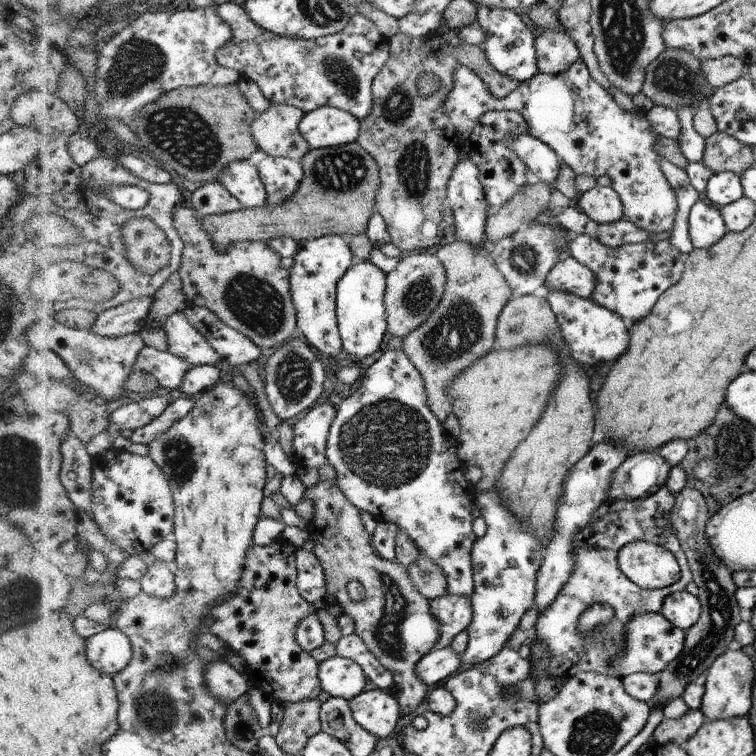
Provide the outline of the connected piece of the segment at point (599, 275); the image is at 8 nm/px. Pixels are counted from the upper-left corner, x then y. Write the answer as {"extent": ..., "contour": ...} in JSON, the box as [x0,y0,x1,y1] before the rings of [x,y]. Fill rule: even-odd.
{"extent":[568,234,688,327],"contour":[[[581,234],[574,236],[569,248],[568,254],[579,260],[580,264],[587,265],[595,273],[598,283],[590,300],[611,309],[612,312],[619,313],[628,327],[652,314],[660,295],[682,278],[688,260],[688,254],[678,251],[668,239],[610,248],[600,244],[600,240],[592,236]]]}

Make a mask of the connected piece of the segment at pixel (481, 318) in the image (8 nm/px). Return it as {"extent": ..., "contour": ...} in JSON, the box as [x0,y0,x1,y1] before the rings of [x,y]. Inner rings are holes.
{"extent":[402,240,512,422],"contour":[[[462,240],[439,247],[435,255],[447,269],[443,299],[426,322],[403,338],[402,349],[423,374],[427,404],[440,422],[452,413],[454,404],[447,389],[456,376],[493,350],[499,316],[512,296],[511,285],[490,256],[491,247],[489,243],[476,246]]]}

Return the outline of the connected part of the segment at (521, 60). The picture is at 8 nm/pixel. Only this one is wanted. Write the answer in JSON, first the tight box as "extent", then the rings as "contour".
{"extent":[477,4,540,83],"contour":[[[478,4],[477,22],[486,34],[486,40],[480,47],[484,50],[492,68],[496,68],[500,74],[518,80],[520,83],[534,78],[540,72],[534,48],[535,30],[522,15],[512,10],[488,8]]]}

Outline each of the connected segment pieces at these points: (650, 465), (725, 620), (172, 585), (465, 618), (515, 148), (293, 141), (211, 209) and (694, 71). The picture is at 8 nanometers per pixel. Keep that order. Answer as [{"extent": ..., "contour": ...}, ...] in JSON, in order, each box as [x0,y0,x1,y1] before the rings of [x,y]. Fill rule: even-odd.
[{"extent":[608,451,672,501],"contour":[[[657,451],[633,453],[615,471],[608,501],[652,496],[665,486],[672,467]]]},{"extent":[650,486,743,707],"contour":[[[686,486],[676,495],[675,508],[672,511],[672,528],[676,530],[676,536],[687,554],[693,581],[699,588],[697,596],[703,610],[699,622],[685,632],[682,652],[662,672],[659,672],[661,687],[659,694],[650,703],[652,707],[653,704],[666,705],[672,698],[681,697],[686,686],[698,676],[704,675],[714,660],[734,644],[735,628],[742,622],[743,610],[735,597],[737,587],[732,579],[732,573],[714,554],[706,536],[705,526],[710,516],[706,500],[700,490]]]},{"extent":[141,559,178,600],"contour":[[[157,559],[149,568],[148,574],[141,580],[144,593],[166,600],[174,598],[178,594],[175,564]]]},{"extent":[430,594,474,650],"contour":[[[450,594],[434,598],[430,603],[435,620],[439,620],[442,625],[440,638],[432,650],[442,650],[452,644],[456,634],[470,626],[474,606],[471,599]]]},{"extent":[504,132,560,186],"contour":[[[529,132],[520,136],[510,136],[504,144],[524,161],[527,170],[534,172],[542,182],[555,186],[556,178],[560,174],[560,159],[551,145],[544,144]]]},{"extent":[252,104,312,161],"contour":[[[273,104],[268,112],[259,114],[252,130],[258,144],[269,156],[300,161],[312,149],[299,129],[305,117],[303,109],[289,104]]]},{"extent":[191,180,245,216],"contour":[[[221,180],[202,185],[193,193],[191,202],[198,213],[205,216],[228,214],[245,208]]]},{"extent":[645,46,715,113],"contour":[[[667,46],[663,50],[663,54],[647,68],[645,87],[647,97],[655,105],[672,108],[674,112],[678,112],[678,108],[688,106],[695,113],[698,109],[708,104],[714,91],[715,89],[704,78],[702,61],[688,50]]]}]

